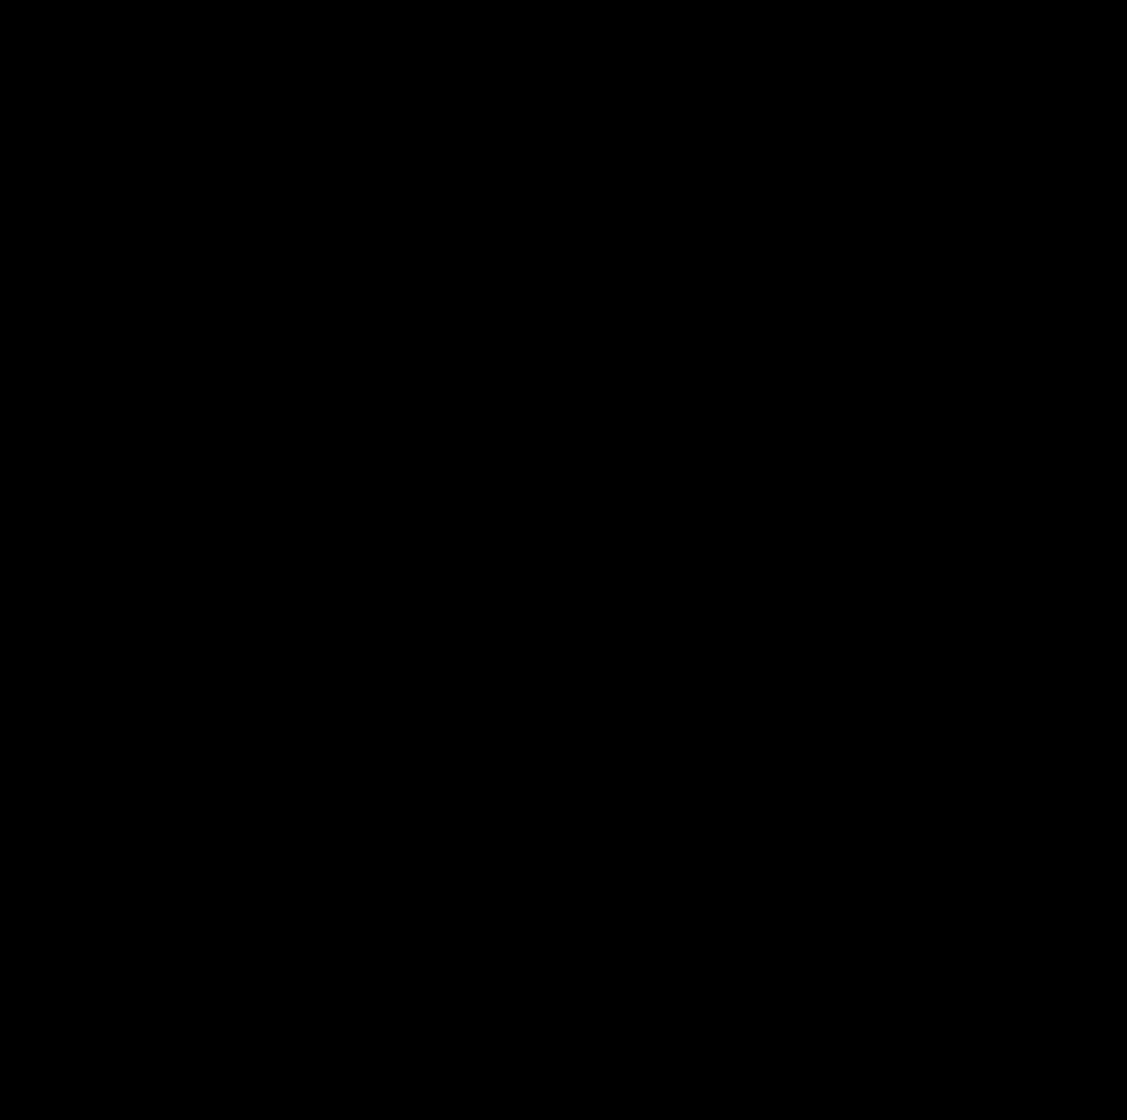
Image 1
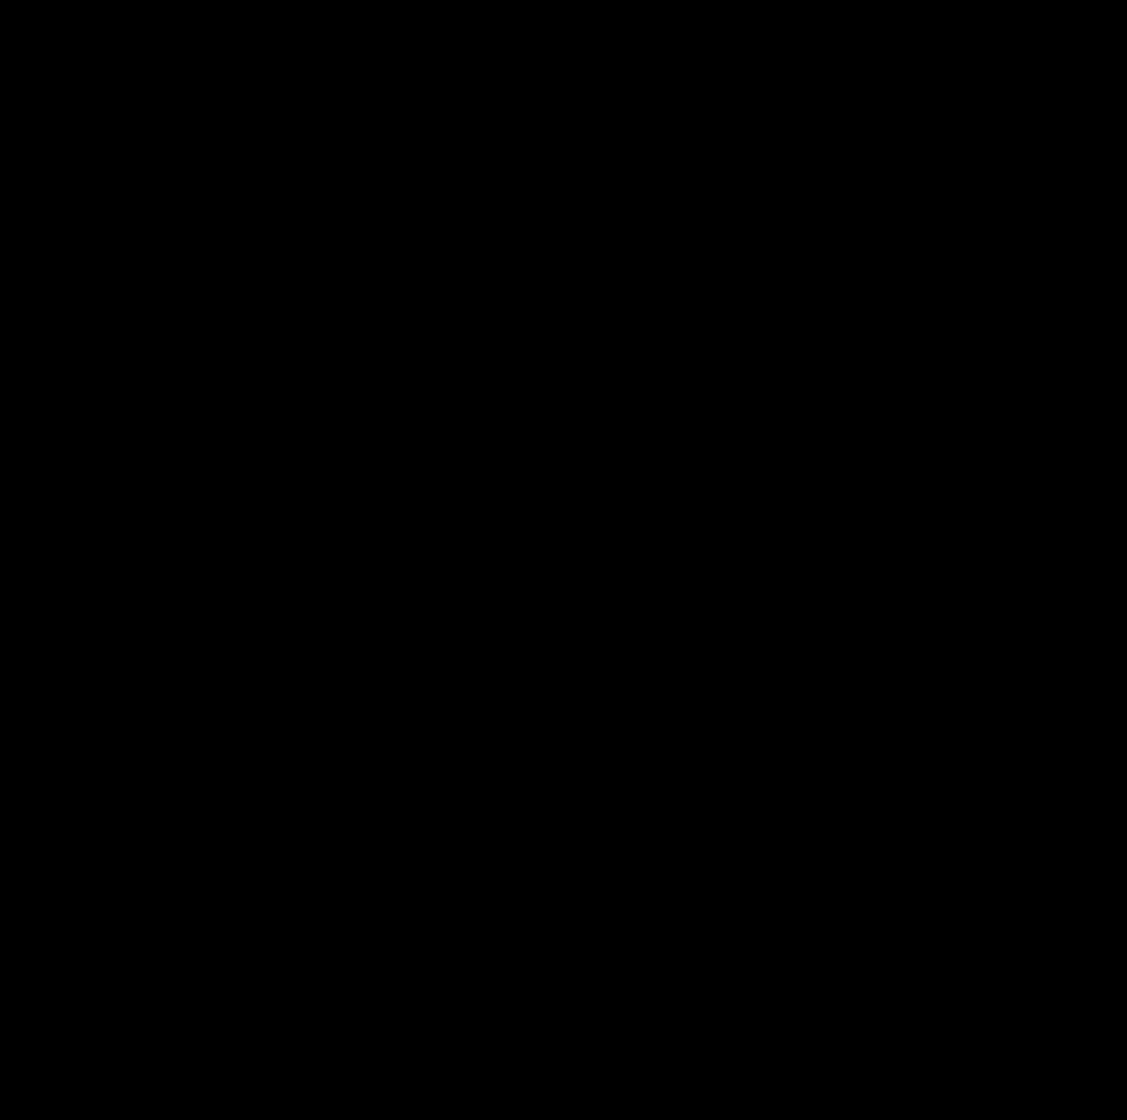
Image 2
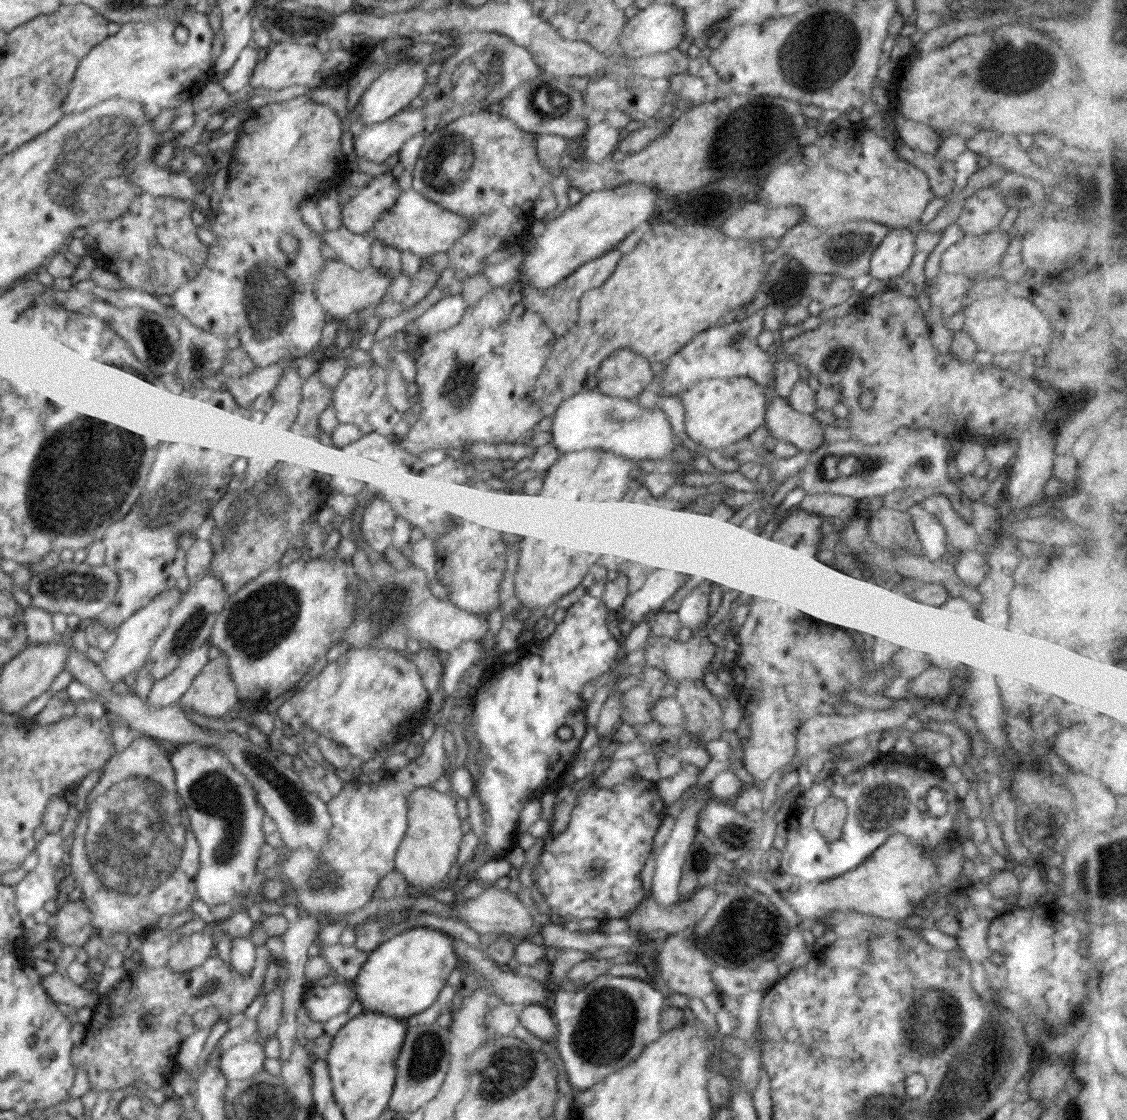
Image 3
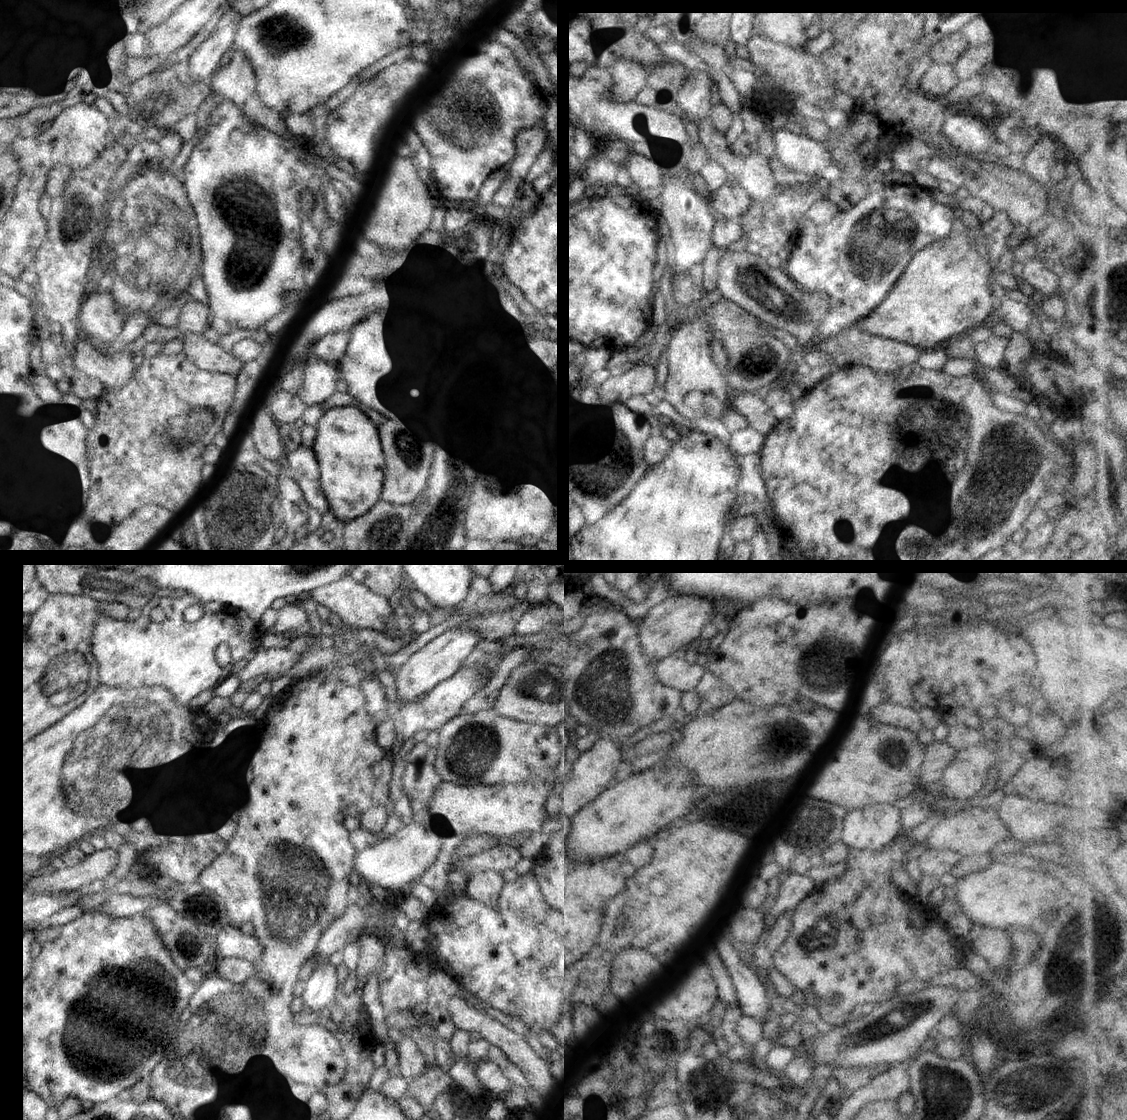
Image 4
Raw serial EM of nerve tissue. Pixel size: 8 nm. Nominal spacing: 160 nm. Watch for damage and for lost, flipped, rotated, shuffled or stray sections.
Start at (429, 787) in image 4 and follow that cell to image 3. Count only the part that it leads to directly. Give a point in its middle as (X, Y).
(360, 214)

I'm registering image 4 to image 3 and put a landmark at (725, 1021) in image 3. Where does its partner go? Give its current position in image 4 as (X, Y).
(727, 460)

